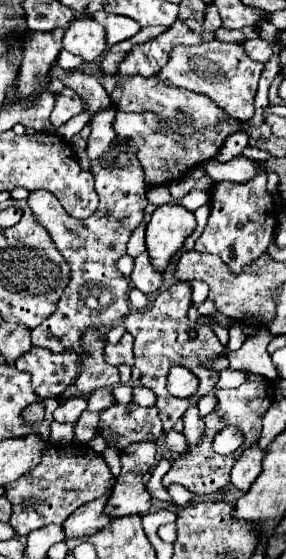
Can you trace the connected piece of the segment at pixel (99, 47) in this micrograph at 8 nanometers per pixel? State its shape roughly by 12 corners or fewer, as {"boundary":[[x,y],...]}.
{"boundary":[[76,19],[64,33],[64,49],[86,61],[106,51],[104,27]]}

